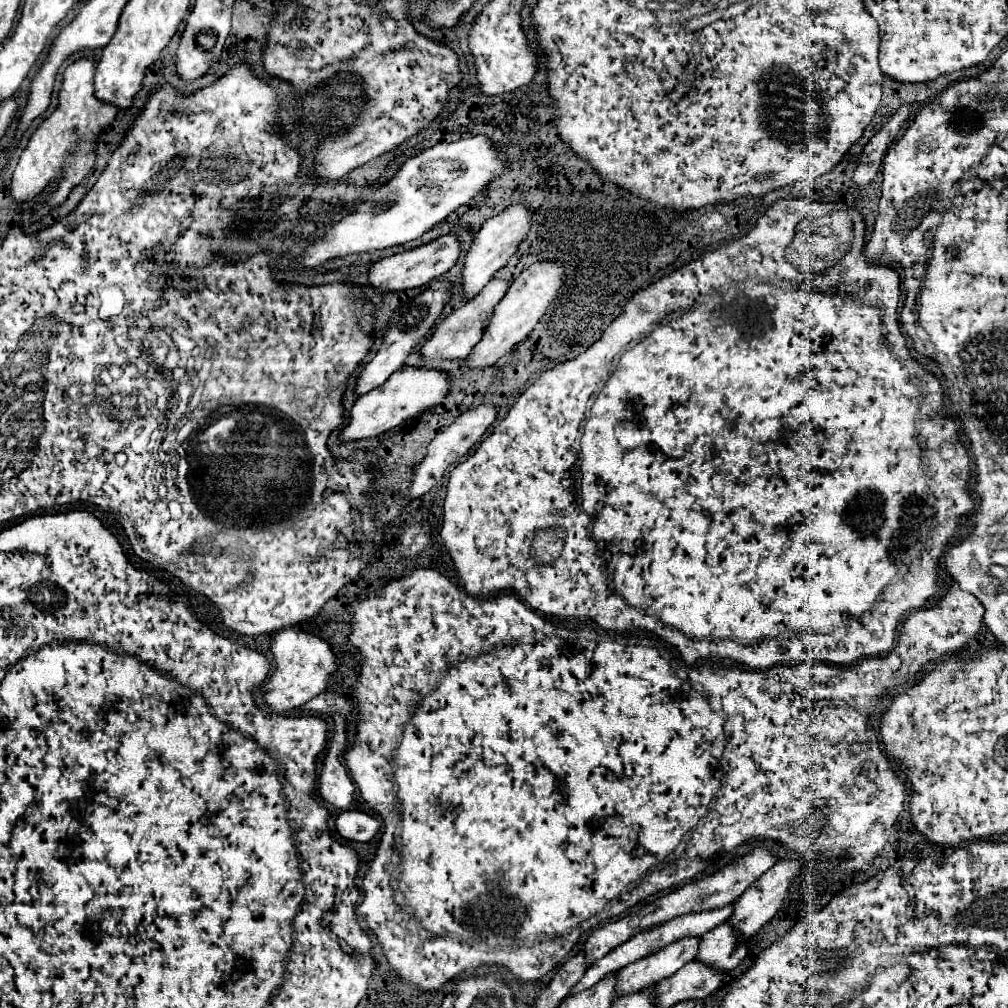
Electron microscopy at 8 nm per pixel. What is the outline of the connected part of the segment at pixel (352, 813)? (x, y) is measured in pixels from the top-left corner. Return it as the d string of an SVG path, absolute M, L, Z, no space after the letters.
M345 810L337 818L337 832L343 838L355 842L369 842L379 832L379 828L381 820L361 810Z

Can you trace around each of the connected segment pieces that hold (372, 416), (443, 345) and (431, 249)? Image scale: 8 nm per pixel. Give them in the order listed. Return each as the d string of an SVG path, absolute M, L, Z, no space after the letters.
M403 366L397 372L393 372L387 382L363 396L357 398L353 410L351 410L351 420L349 424L341 430L341 440L351 442L351 440L361 440L361 438L373 438L379 436L381 432L387 432L405 420L417 418L419 414L443 404L451 388L451 378L447 372L435 370L435 368L417 368L417 366Z
M493 278L475 298L471 298L469 302L465 302L461 308L453 310L433 332L433 336L425 342L425 346L421 348L421 352L425 354L427 362L431 362L433 358L465 358L471 354L471 348L475 348L481 342L481 336L485 332L485 328L491 322L493 316L493 308L503 300L503 296L509 290L509 282L503 278Z
M447 232L447 234L441 234L439 238L423 244L423 246L417 246L413 250L405 250L401 254L393 254L389 258L379 260L377 264L371 266L369 280L373 286L377 286L383 292L427 286L431 280L449 272L457 264L459 256L461 256L461 236L455 232Z

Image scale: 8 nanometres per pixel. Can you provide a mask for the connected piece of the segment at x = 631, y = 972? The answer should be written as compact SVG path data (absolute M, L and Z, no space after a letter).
M685 936L625 966L619 970L619 996L633 994L635 990L643 990L643 986L653 986L663 978L675 974L681 966L695 960L699 944L701 936Z

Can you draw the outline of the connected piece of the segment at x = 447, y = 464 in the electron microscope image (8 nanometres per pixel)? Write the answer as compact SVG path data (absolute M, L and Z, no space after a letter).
M485 402L485 404L479 404L467 412L463 412L449 428L445 428L443 432L439 432L433 442L427 446L427 456L425 460L417 466L415 470L415 476L413 476L413 484L411 484L411 492L409 496L411 498L419 498L423 494L427 494L439 480L441 476L445 474L445 470L449 470L453 464L459 462L459 458L467 456L467 452L481 440L481 436L487 432L487 428L495 422L497 418L497 410L495 410L495 404L493 402Z

